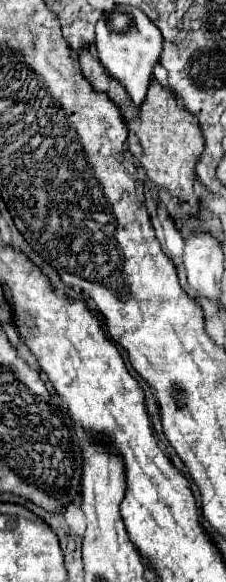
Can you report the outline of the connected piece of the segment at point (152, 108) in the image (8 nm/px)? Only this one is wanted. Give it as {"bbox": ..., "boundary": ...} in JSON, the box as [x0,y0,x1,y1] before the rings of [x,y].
{"bbox":[79,46,205,218],"boundary":[[[91,46],[81,48],[81,54],[79,54],[81,70],[95,90],[109,94],[109,98],[121,108],[129,128],[127,146],[145,168],[147,178],[157,186],[159,202],[167,208],[171,218],[195,216],[199,212],[197,210],[199,198],[195,194],[195,162],[205,148],[205,140],[197,124],[197,118],[185,108],[181,108],[177,104],[175,94],[169,88],[161,86],[155,78],[153,78],[153,84],[149,84],[149,92],[141,108],[137,108],[133,100],[129,100],[129,94],[125,92],[125,88],[121,88],[121,84],[117,84],[117,80],[113,80],[109,72],[105,72],[105,68],[101,68],[101,62],[93,52],[95,50]]]}

